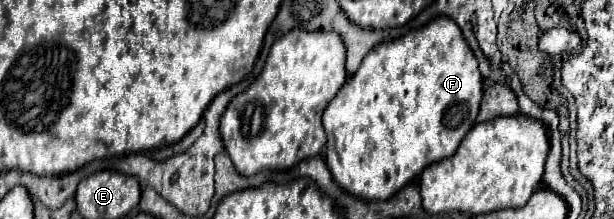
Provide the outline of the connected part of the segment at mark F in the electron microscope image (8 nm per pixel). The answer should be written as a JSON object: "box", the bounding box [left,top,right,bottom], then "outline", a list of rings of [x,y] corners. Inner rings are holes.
{"box":[322,16,484,200],"outline":[[[440,16],[440,20],[428,24],[424,30],[378,44],[378,48],[362,60],[358,72],[350,76],[322,116],[322,126],[328,136],[326,164],[334,180],[358,198],[388,200],[430,164],[454,156],[480,112],[484,96],[482,84],[474,52],[464,40],[458,24],[446,16]]]}

